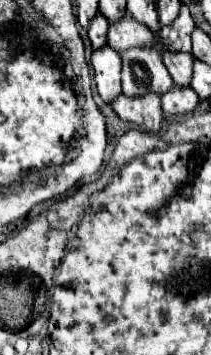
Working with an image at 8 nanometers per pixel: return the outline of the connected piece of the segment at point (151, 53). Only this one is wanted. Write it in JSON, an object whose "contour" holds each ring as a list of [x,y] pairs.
{"contour":[[[129,48],[121,56],[123,60],[123,94],[145,96],[163,94],[173,88],[171,74],[167,72],[159,52],[155,48]]]}

